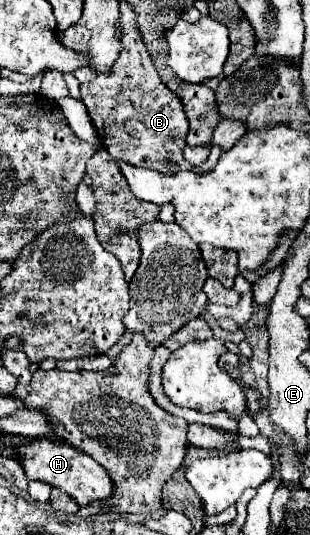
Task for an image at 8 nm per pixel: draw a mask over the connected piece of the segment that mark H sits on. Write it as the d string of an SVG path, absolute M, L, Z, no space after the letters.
M39 437L29 445L21 445L19 455L27 479L43 481L51 487L61 489L63 493L69 493L69 497L73 497L79 507L87 507L95 501L107 501L115 491L109 473L93 457L71 447L69 443L53 443L49 437Z

